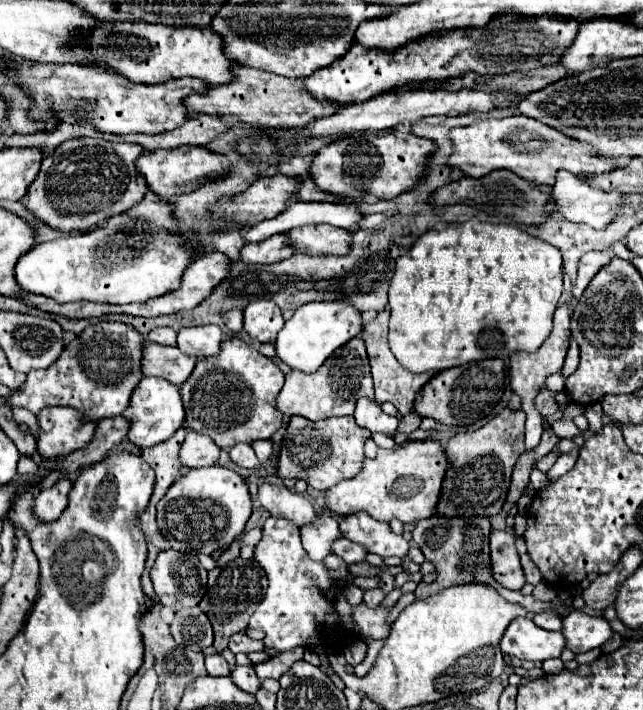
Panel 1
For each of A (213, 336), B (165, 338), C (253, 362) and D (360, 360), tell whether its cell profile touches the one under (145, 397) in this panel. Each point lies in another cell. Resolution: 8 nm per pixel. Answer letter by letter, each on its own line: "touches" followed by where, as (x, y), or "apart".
A: apart
B: apart
C: touches (183, 405)
D: apart

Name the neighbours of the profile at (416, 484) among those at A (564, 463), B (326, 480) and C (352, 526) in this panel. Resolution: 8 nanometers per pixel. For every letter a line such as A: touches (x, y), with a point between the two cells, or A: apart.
A: apart
B: touches (347, 478)
C: touches (366, 514)

